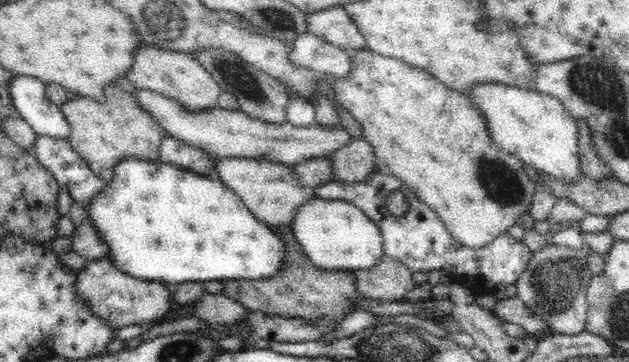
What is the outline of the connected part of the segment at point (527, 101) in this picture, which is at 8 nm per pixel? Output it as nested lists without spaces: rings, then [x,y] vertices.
[[[495,83],[474,85],[472,93],[467,96],[486,115],[491,139],[496,146],[517,155],[524,164],[544,173],[551,181],[572,185],[582,178],[577,120],[558,98],[541,94],[535,89]]]

